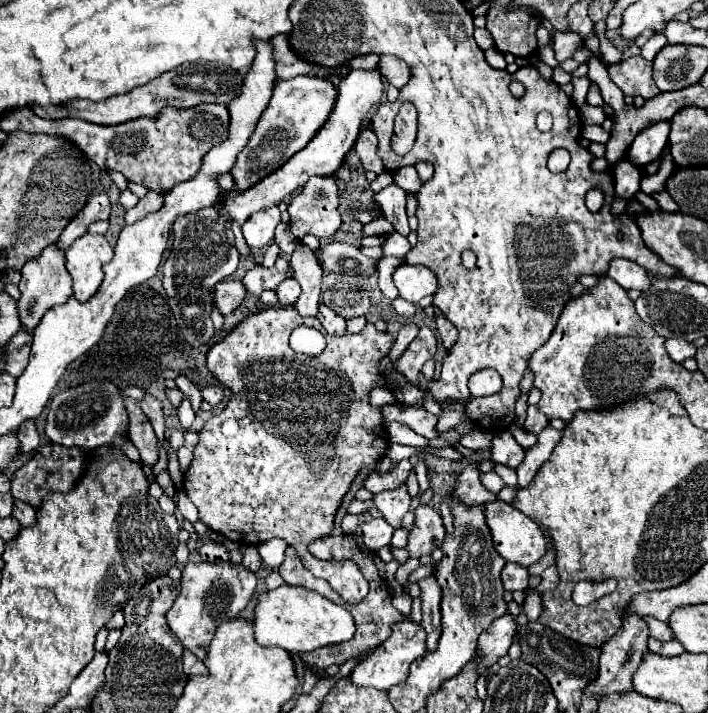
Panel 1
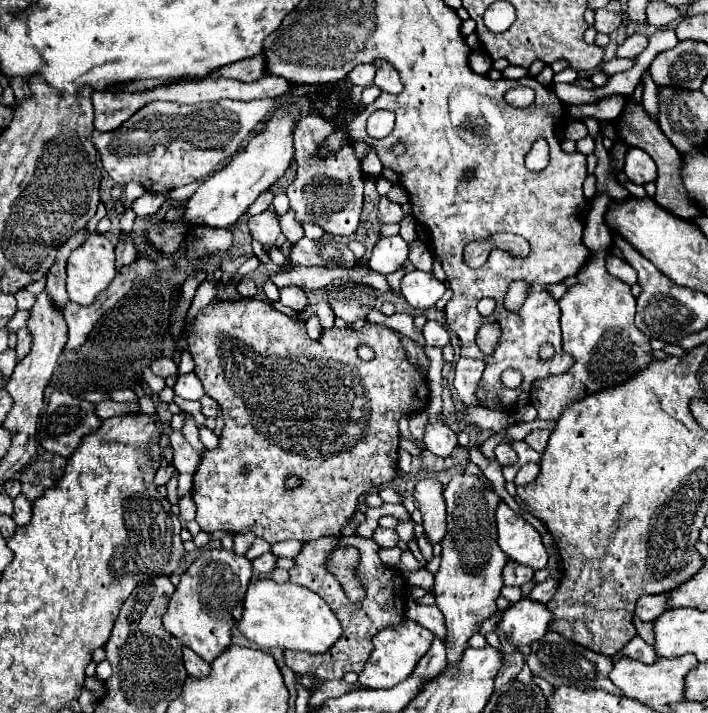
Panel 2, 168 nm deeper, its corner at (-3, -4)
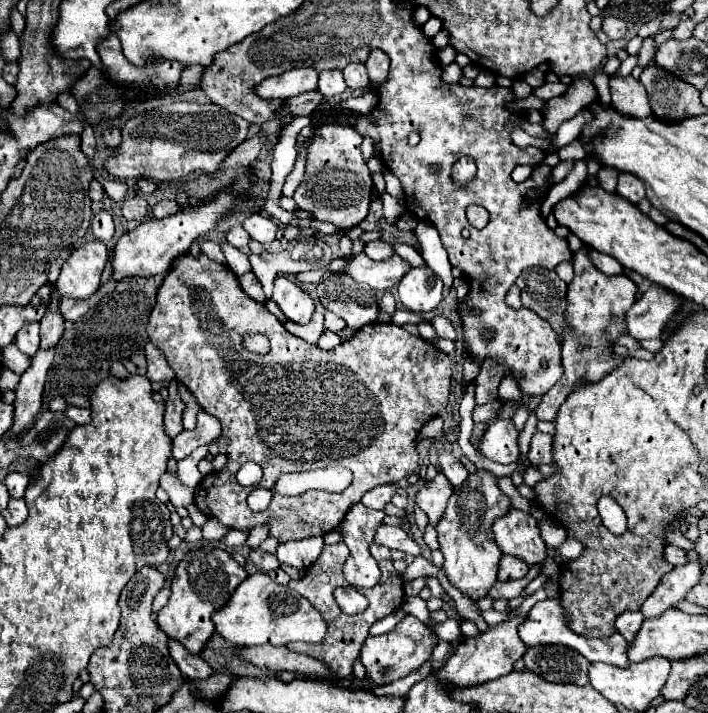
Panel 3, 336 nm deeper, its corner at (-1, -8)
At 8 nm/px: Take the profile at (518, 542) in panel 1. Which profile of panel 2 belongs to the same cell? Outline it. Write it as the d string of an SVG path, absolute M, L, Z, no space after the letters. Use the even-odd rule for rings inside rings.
M505 502L497 508L497 534L501 550L519 564L541 570L547 566L547 550L541 542L541 534Z

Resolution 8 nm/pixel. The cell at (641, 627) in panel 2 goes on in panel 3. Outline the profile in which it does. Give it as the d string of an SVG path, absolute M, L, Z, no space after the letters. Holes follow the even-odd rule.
M623 612L619 618L617 618L617 630L623 634L623 638L627 642L633 642L637 632L641 630L641 624L643 624L643 614L641 612Z

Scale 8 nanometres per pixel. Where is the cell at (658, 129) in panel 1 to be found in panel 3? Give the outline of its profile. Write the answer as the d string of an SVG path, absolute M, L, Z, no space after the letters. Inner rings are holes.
M619 172L619 182L617 182L617 194L627 198L629 202L637 204L639 200L645 198L645 182L637 180L631 172Z

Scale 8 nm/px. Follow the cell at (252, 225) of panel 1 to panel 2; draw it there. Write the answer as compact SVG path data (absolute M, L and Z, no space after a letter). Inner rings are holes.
M265 210L263 214L251 216L249 218L249 230L251 230L251 236L255 240L259 240L263 246L273 246L275 240L277 240L277 236L281 234L279 220L269 210Z

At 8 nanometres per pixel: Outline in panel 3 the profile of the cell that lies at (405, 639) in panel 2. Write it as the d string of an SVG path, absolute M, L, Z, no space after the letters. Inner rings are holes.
M405 616L391 632L381 634L381 636L369 636L363 642L361 650L361 662L367 670L367 678L381 686L381 684L391 684L399 678L405 678L413 670L417 670L423 662L429 660L433 646L437 644L437 636L415 616Z

